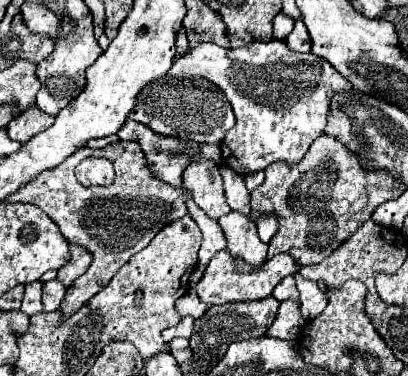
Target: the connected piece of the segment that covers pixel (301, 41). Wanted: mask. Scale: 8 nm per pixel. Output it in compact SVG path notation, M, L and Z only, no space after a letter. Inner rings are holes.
M296 19L292 33L286 37L286 45L292 51L300 51L300 53L310 51L310 37L308 37L308 31L306 31L306 25L302 23L302 19Z

